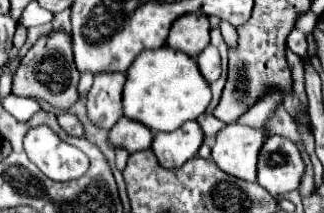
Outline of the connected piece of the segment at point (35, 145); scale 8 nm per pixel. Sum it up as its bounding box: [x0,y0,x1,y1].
[25,127,89,181]

